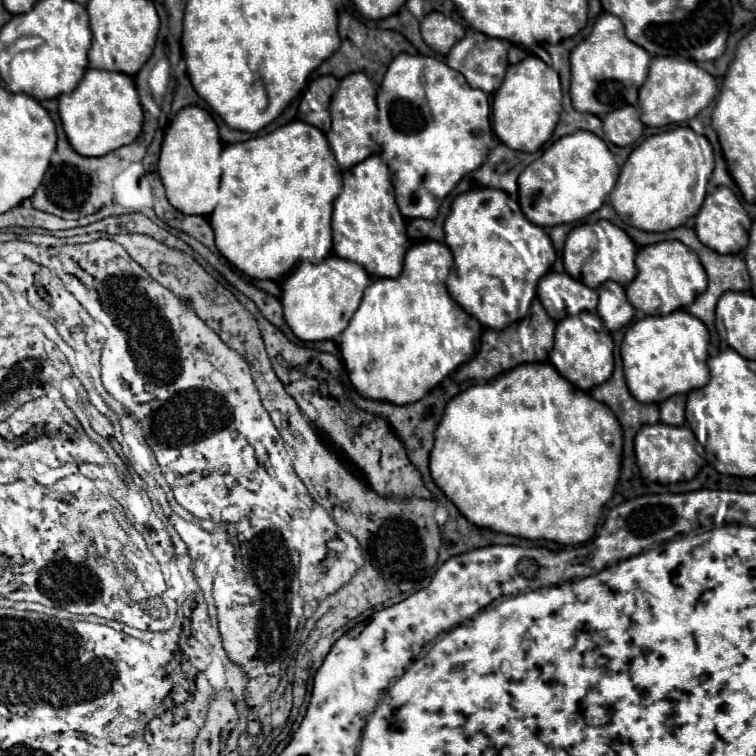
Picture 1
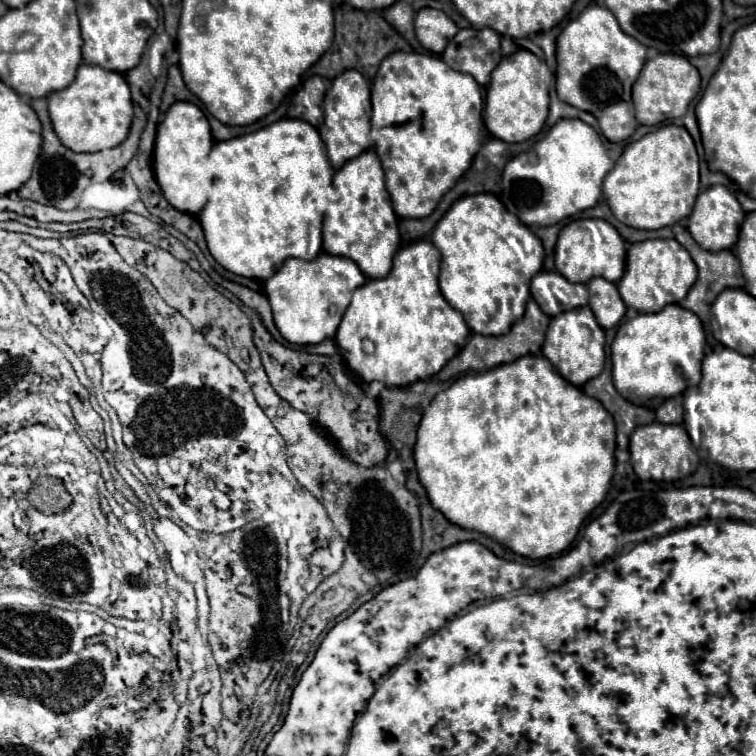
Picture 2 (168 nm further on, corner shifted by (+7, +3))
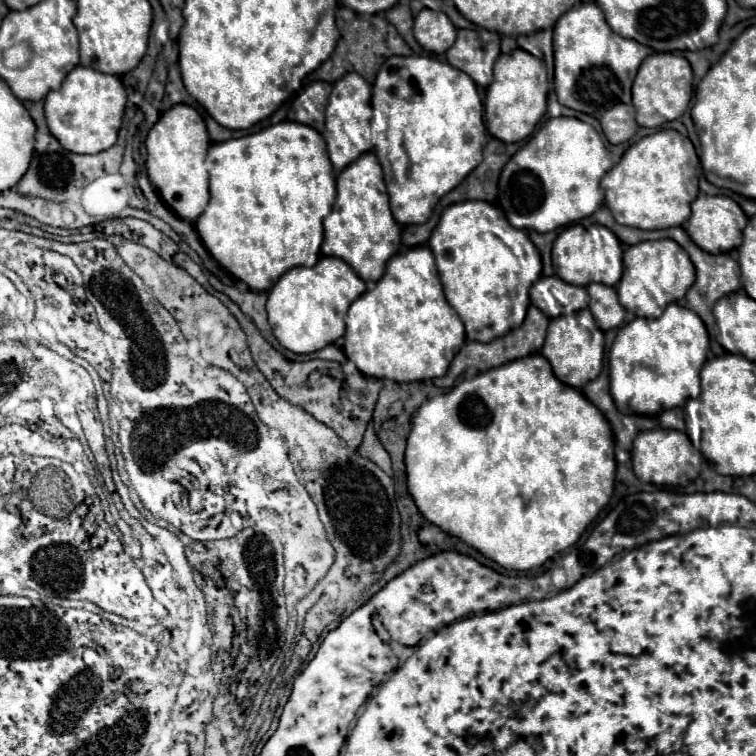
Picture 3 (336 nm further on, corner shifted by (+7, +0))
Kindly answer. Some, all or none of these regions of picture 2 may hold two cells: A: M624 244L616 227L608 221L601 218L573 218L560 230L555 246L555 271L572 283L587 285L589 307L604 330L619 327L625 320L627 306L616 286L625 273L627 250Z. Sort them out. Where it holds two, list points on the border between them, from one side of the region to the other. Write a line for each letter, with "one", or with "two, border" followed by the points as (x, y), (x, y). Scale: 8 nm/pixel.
A: two, border (615, 283), (604, 277), (596, 276), (587, 284)

